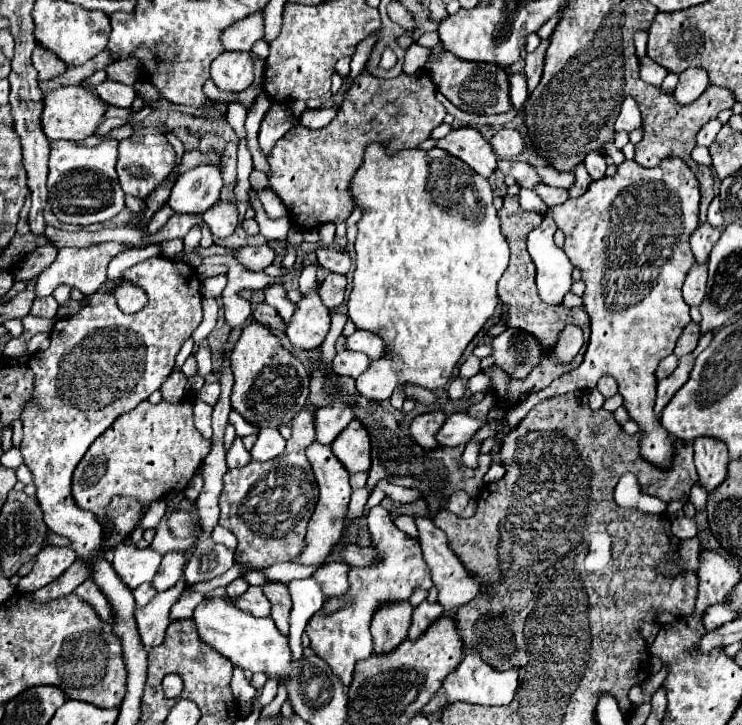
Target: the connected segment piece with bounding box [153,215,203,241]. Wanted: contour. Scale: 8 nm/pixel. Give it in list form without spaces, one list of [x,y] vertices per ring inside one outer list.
[[[173,215],[155,235],[153,241],[169,241],[169,239],[183,239],[187,235],[187,231],[193,225],[201,225],[203,221],[195,215]]]

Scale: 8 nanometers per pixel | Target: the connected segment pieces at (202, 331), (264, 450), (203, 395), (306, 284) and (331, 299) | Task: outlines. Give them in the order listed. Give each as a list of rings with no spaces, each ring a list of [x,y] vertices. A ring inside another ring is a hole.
[[[203,298],[202,308],[203,319],[201,325],[199,325],[199,327],[193,331],[193,335],[191,335],[195,343],[203,341],[203,339],[213,331],[213,327],[215,327],[215,323],[217,323],[218,320],[219,305],[215,298]]]
[[[261,429],[251,449],[251,457],[255,461],[269,461],[281,455],[283,447],[285,447],[285,439],[279,435],[277,429]]]
[[[205,383],[203,389],[197,393],[197,397],[199,397],[201,401],[205,401],[207,405],[215,407],[217,401],[219,401],[219,393],[221,393],[221,385],[219,385],[219,383]]]
[[[309,265],[301,272],[299,277],[299,291],[309,295],[309,289],[315,289],[317,285],[317,265]]]
[[[329,273],[323,279],[323,283],[319,287],[319,297],[325,303],[325,307],[329,307],[329,311],[335,311],[345,301],[345,287],[347,287],[345,275]]]

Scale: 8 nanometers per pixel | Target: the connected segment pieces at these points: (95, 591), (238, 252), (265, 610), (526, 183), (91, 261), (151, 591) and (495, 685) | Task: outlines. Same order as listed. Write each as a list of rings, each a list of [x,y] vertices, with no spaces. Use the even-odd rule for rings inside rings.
[[[91,579],[83,581],[73,593],[79,599],[83,599],[85,603],[89,603],[103,621],[111,621],[111,607],[107,607],[107,601],[103,599],[103,593],[99,591],[99,587],[95,587],[95,583],[91,583]]]
[[[247,245],[239,249],[231,249],[231,253],[249,271],[263,271],[275,259],[275,251],[269,245],[261,245],[261,247]]]
[[[249,587],[243,595],[233,599],[233,603],[237,609],[247,611],[257,617],[267,617],[271,611],[271,605],[267,603],[267,597],[263,595],[263,591],[259,587]]]
[[[499,159],[497,169],[501,171],[503,177],[511,175],[521,187],[527,187],[527,189],[533,189],[535,183],[541,183],[541,179],[537,177],[537,173],[533,171],[533,167],[529,163],[511,161],[511,159]]]
[[[99,243],[99,245],[93,245],[93,247],[85,247],[85,249],[77,249],[77,247],[59,249],[57,259],[37,277],[35,297],[51,295],[51,291],[61,283],[67,283],[67,285],[79,289],[83,295],[93,295],[103,285],[103,281],[107,279],[105,271],[107,271],[109,261],[121,251],[123,251],[121,243]]]
[[[143,583],[137,589],[133,589],[133,595],[135,595],[137,605],[143,607],[143,605],[147,605],[157,595],[157,591],[155,591],[155,587],[151,587],[151,583]]]
[[[467,651],[455,673],[451,673],[443,681],[443,691],[449,703],[465,701],[465,703],[479,703],[479,705],[507,705],[511,703],[515,691],[519,687],[517,671],[495,671],[485,661],[481,661],[479,653]]]

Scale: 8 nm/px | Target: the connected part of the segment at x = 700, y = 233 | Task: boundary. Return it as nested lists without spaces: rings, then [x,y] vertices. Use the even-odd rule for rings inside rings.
[[[705,221],[703,225],[699,225],[699,227],[691,233],[689,243],[691,243],[693,255],[695,255],[695,259],[697,259],[699,263],[705,263],[705,261],[707,261],[707,257],[709,257],[709,253],[711,253],[711,247],[717,243],[719,235],[721,235],[721,229],[711,227],[707,221]]]

